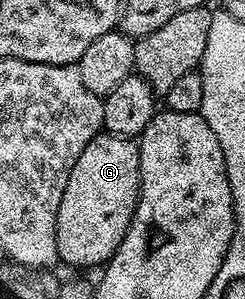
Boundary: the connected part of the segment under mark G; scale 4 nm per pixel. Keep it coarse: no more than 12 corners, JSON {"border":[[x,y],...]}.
{"border":[[135,139],[84,147],[58,202],[76,268],[111,260],[140,200]]}

